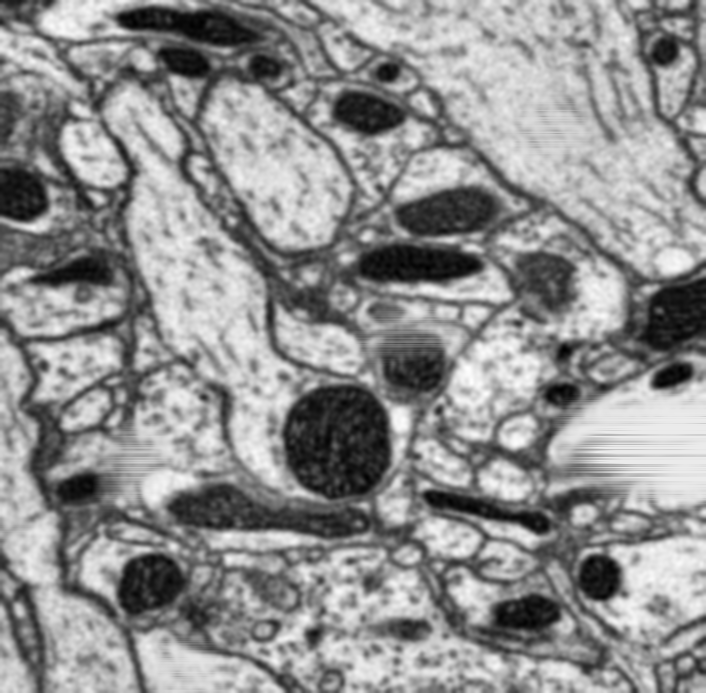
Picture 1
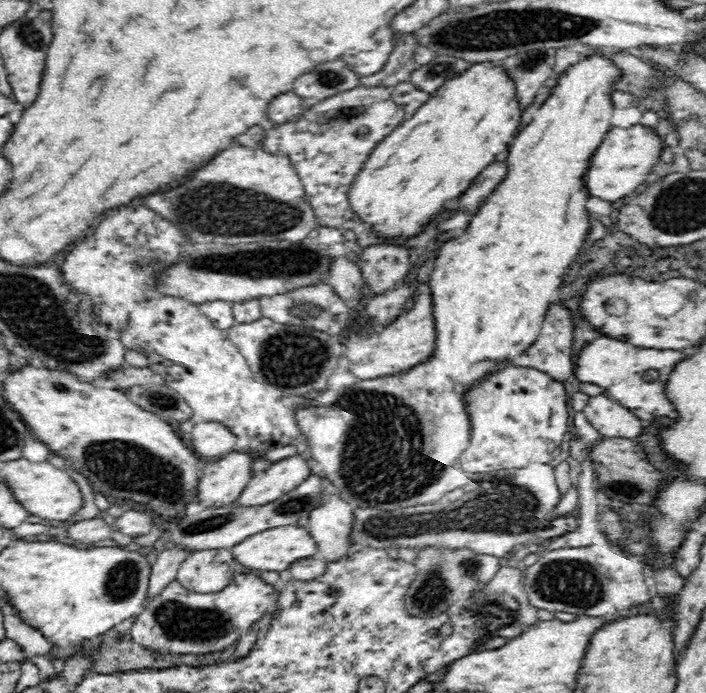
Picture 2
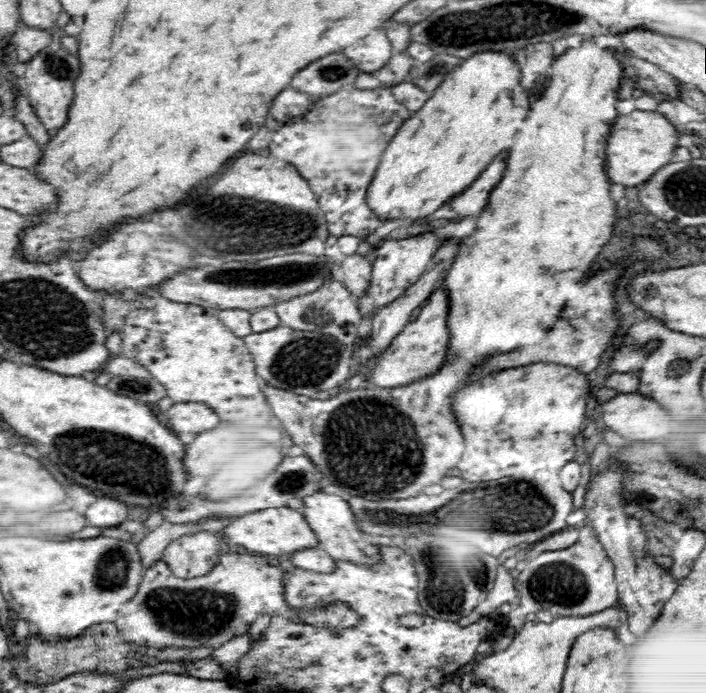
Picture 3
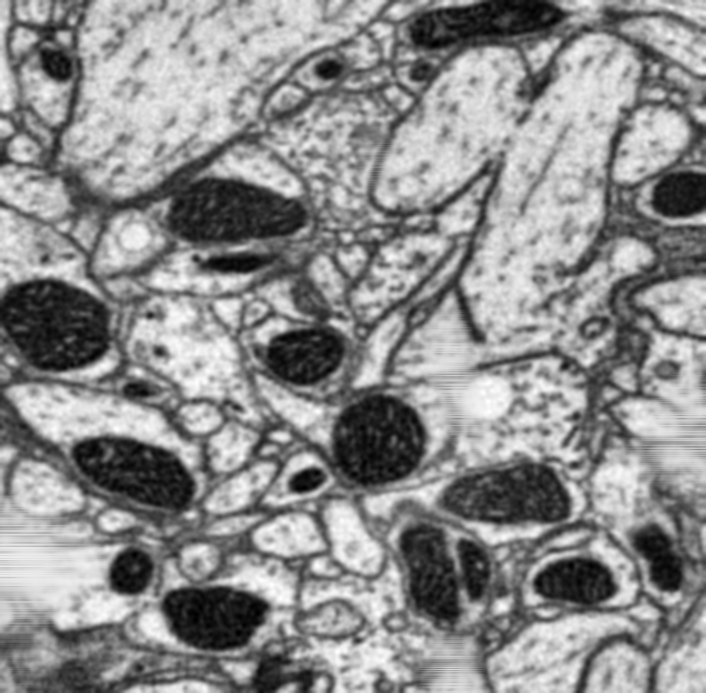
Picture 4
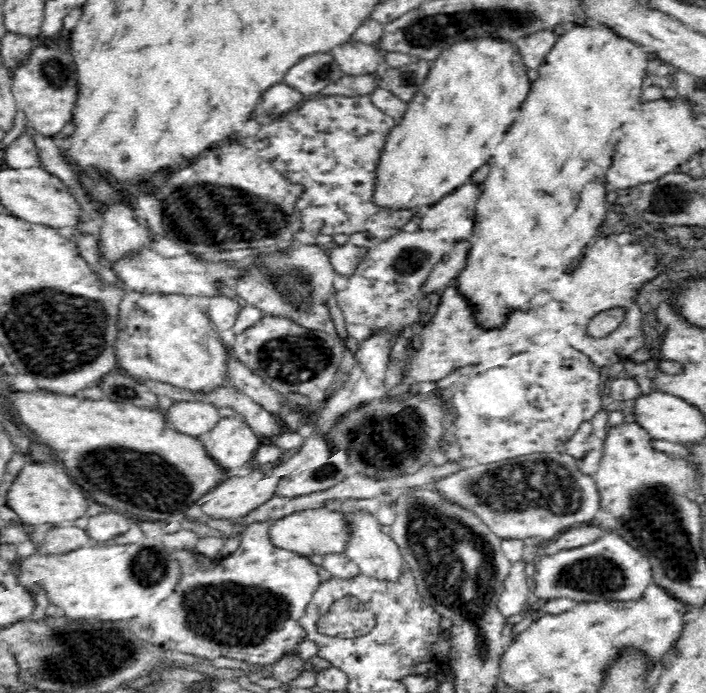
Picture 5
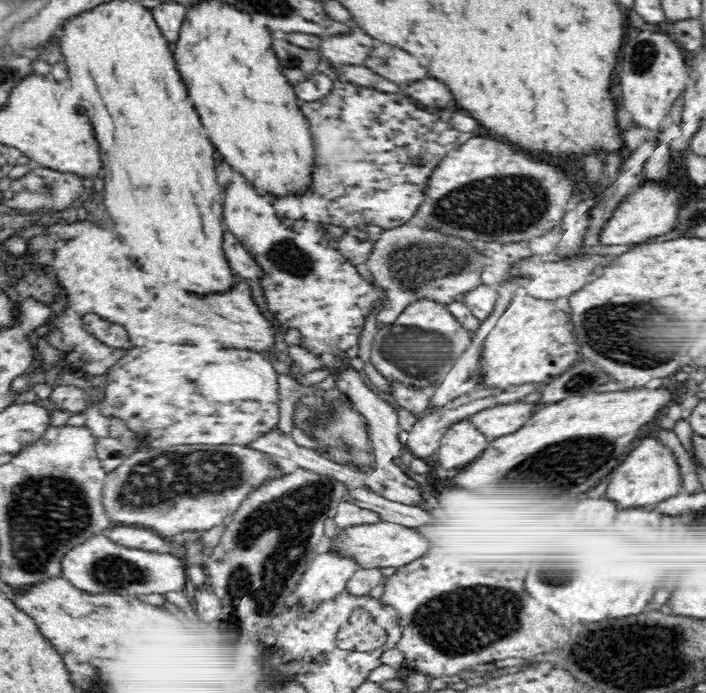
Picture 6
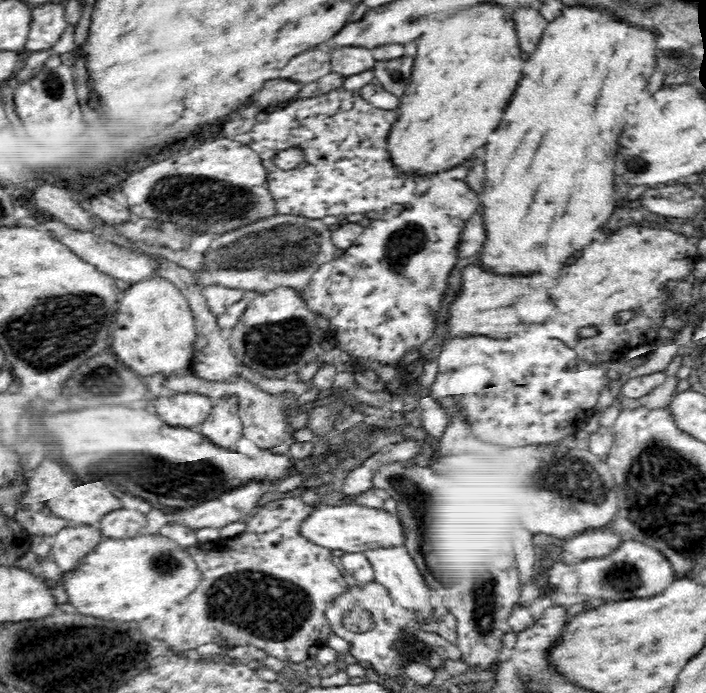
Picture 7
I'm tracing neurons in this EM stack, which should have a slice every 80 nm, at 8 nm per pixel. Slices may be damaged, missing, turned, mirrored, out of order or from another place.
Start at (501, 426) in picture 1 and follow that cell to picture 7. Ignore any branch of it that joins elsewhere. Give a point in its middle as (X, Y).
(188, 410)

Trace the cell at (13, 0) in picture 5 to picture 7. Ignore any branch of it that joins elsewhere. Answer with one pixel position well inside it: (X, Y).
(9, 22)

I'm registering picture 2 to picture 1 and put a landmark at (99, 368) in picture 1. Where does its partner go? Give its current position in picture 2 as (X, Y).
(594, 376)

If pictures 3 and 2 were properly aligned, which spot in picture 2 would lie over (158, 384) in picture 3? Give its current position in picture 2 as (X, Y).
(184, 396)

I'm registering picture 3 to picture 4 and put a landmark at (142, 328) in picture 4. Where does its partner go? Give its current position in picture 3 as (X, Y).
(141, 328)

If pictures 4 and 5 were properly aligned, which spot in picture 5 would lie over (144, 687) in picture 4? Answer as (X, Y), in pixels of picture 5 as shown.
(152, 683)

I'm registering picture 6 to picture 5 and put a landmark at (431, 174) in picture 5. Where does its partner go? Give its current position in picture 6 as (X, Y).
(266, 164)

